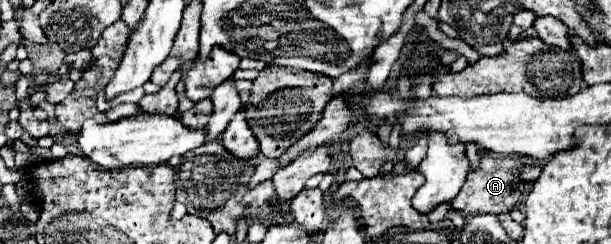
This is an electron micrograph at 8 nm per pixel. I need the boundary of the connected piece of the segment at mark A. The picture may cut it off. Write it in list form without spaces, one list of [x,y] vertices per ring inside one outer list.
[[[482,154],[480,162],[482,166],[478,170],[470,170],[470,178],[466,178],[466,186],[462,186],[458,198],[454,198],[452,208],[462,212],[464,216],[510,212],[528,190],[528,184],[516,178],[524,166],[520,164],[520,160],[500,158],[500,156],[490,156],[490,154]]]

